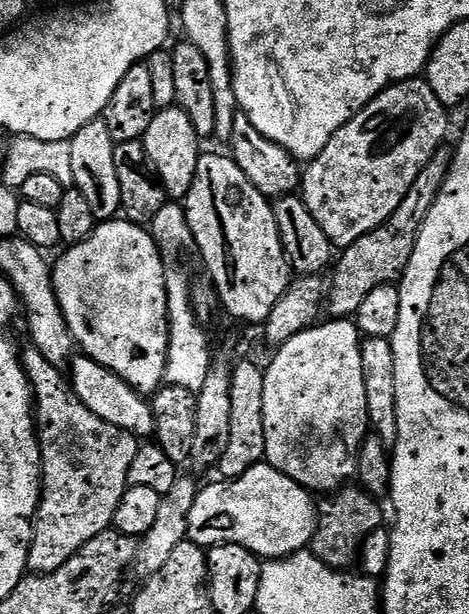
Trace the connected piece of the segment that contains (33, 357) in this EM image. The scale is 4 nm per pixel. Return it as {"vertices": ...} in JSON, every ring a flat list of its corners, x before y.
{"vertices":[[26,349,20,359,33,387,37,440,41,443,41,502,27,566,28,572,36,575,63,567,95,535,112,526,115,507,130,486,127,471,131,471,139,441,115,423,103,423,99,415,87,411,74,395,66,374,47,363,38,349]]}

